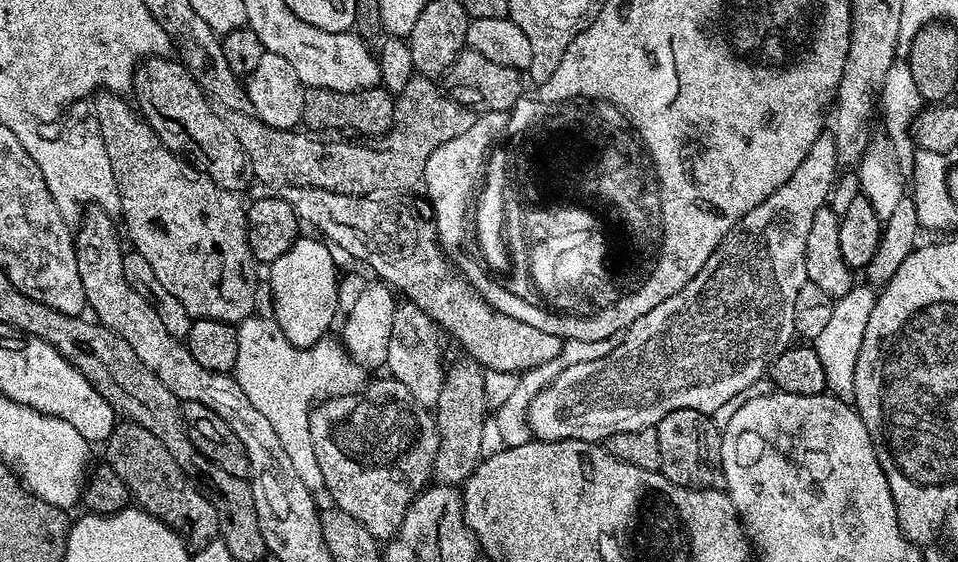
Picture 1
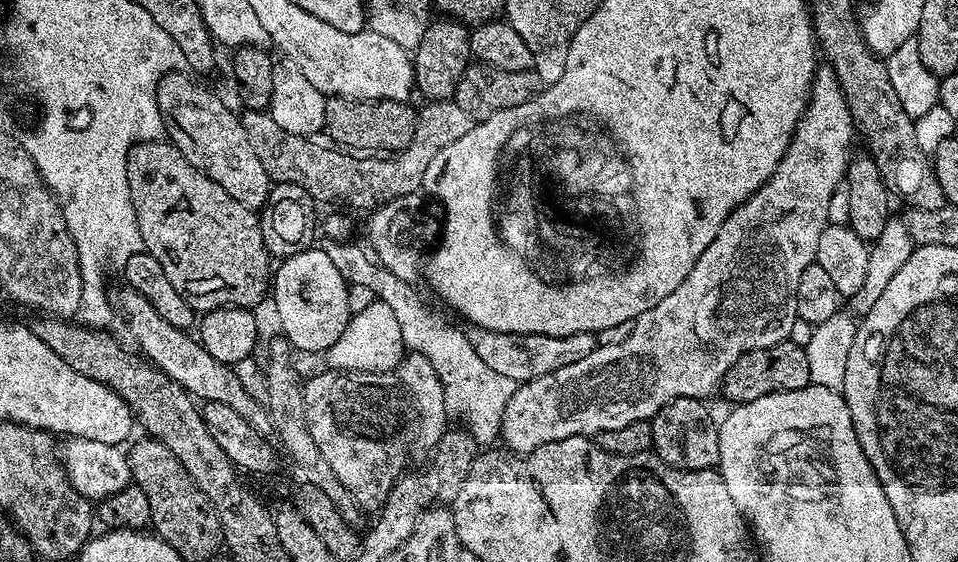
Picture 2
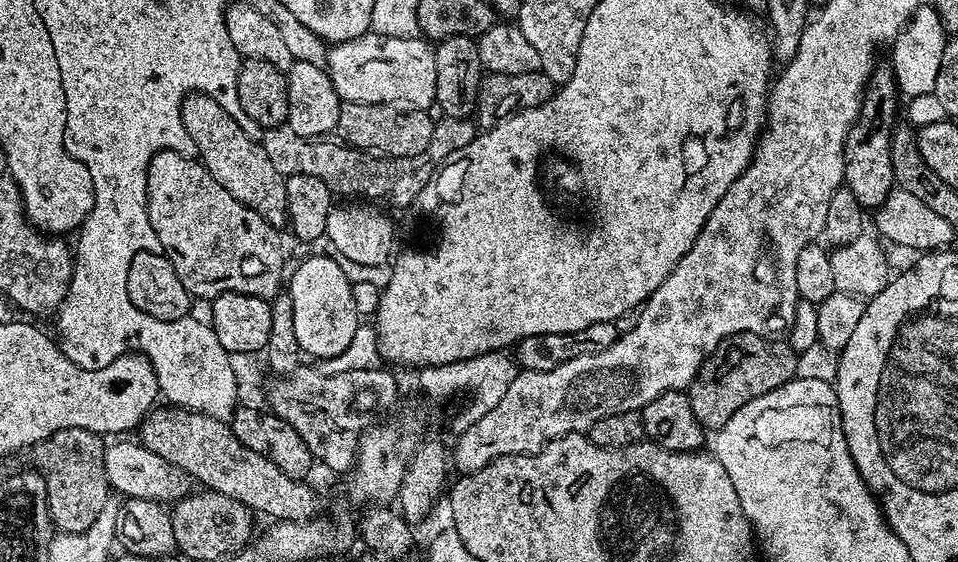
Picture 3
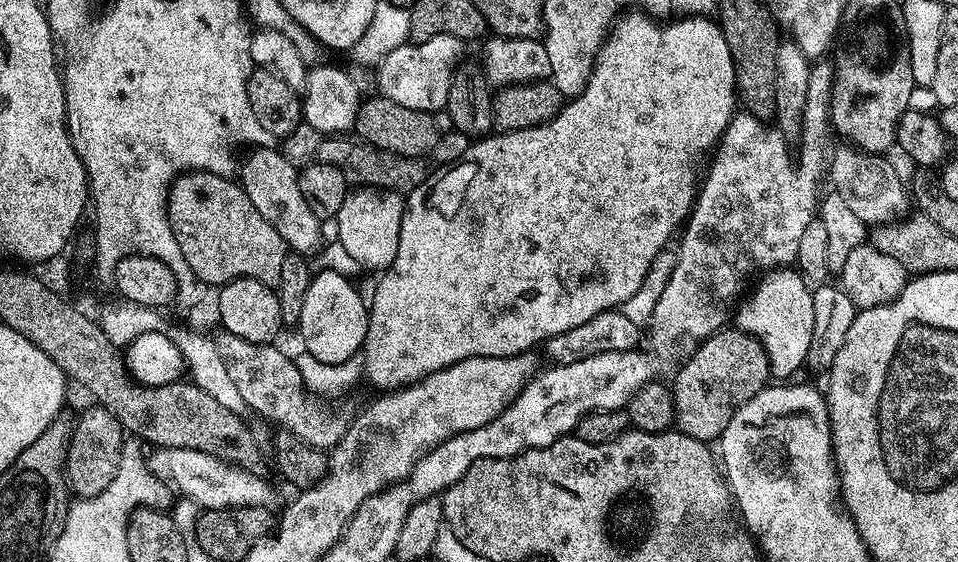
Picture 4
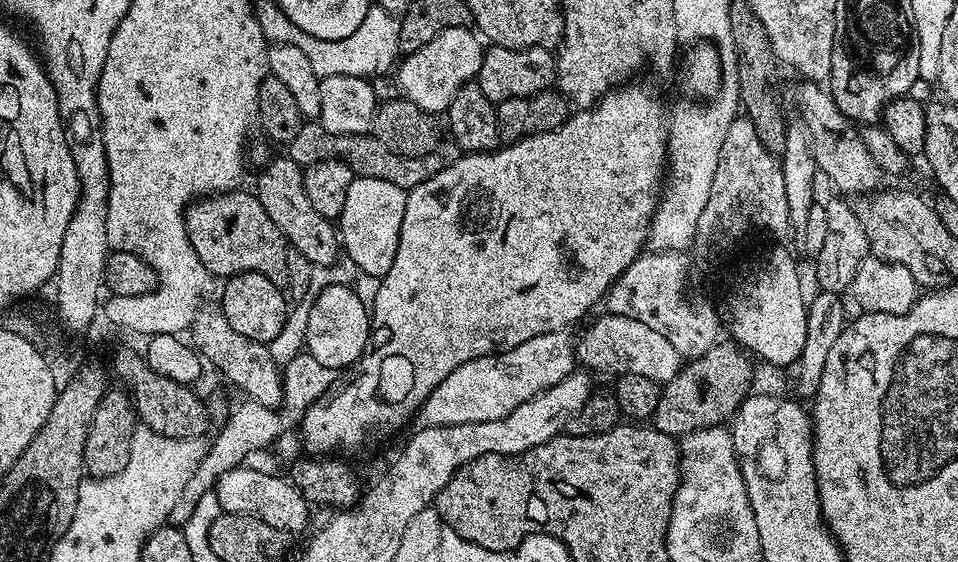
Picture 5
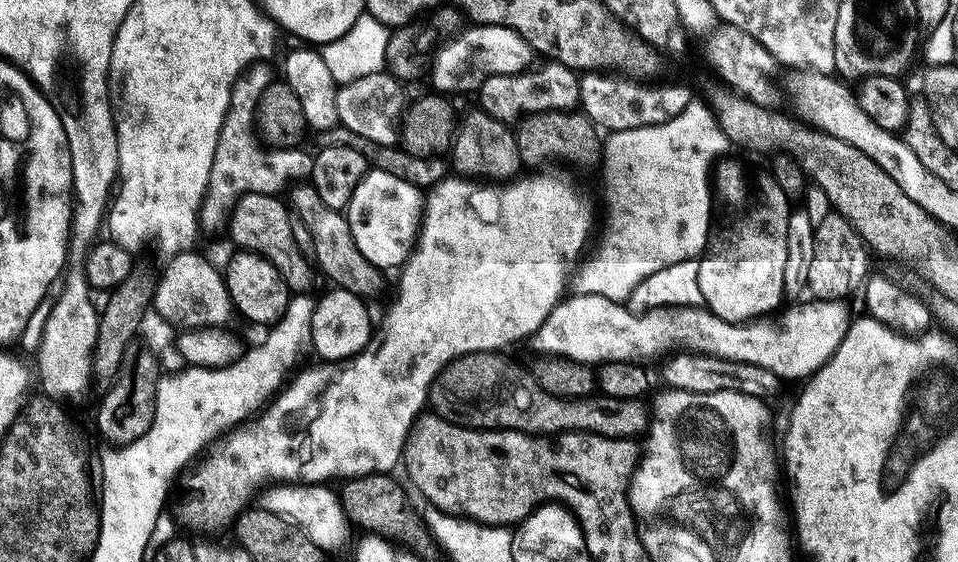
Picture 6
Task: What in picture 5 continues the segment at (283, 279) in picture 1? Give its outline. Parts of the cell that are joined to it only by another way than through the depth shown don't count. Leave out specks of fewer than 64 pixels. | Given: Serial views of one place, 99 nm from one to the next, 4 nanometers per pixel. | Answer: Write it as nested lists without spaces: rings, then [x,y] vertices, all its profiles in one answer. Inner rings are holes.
[[[331,284],[322,290],[310,310],[306,330],[306,351],[313,355],[322,366],[337,370],[347,369],[359,360],[370,343],[370,323],[368,312],[351,287]]]

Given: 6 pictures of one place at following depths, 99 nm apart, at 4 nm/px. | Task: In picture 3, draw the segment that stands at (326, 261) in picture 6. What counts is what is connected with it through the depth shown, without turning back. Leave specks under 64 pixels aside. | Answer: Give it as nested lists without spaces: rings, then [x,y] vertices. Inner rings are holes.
[[[189,92],[180,107],[180,117],[186,126],[186,134],[190,134],[192,147],[204,169],[213,176],[238,202],[250,206],[273,228],[280,230],[289,223],[288,203],[286,202],[286,179],[270,162],[263,143],[253,138],[238,126],[234,118],[214,98],[201,92]]]

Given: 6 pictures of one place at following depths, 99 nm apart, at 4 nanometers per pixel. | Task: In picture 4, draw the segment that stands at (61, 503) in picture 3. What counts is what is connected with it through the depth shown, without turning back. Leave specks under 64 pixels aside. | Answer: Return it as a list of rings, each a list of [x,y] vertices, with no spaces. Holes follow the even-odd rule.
[[[91,406],[80,417],[74,420],[74,427],[72,430],[72,440],[68,443],[68,450],[64,462],[64,475],[66,477],[66,484],[70,489],[71,495],[76,498],[83,498],[89,496],[96,496],[100,492],[107,489],[110,482],[114,480],[116,469],[120,467],[122,459],[122,451],[120,447],[124,444],[126,433],[121,428],[115,416],[108,411],[107,408],[99,406]]]

